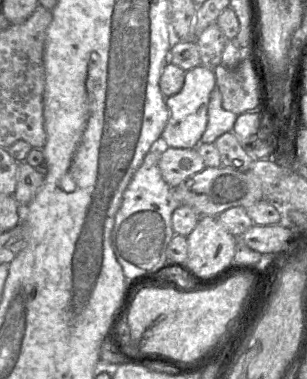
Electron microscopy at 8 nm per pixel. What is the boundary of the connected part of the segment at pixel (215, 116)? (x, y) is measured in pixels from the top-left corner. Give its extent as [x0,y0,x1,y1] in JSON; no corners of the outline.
[200,86,237,143]

